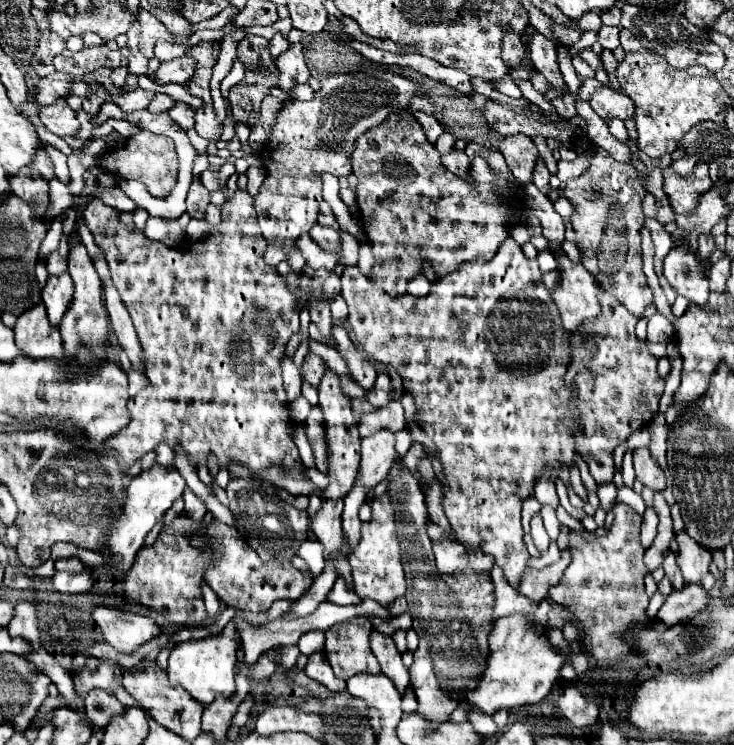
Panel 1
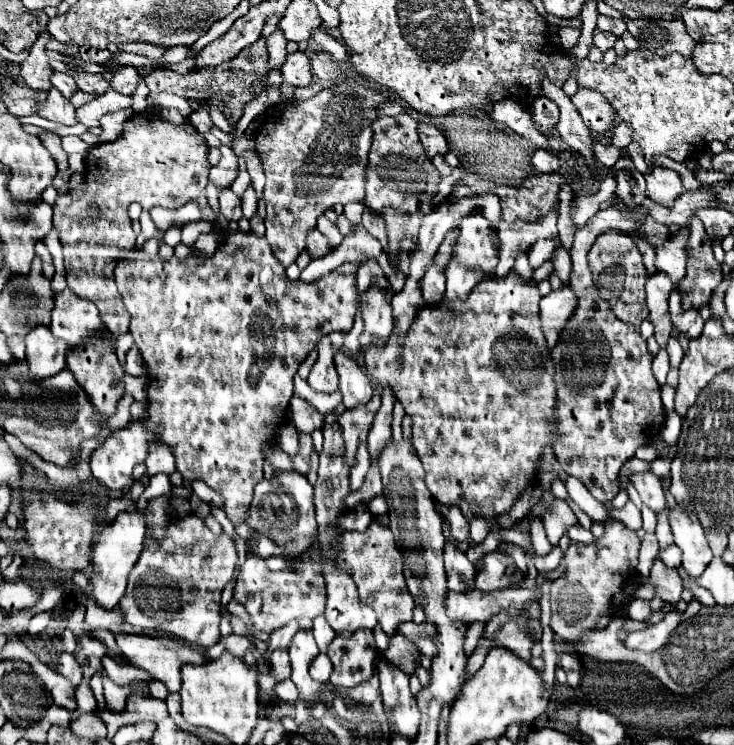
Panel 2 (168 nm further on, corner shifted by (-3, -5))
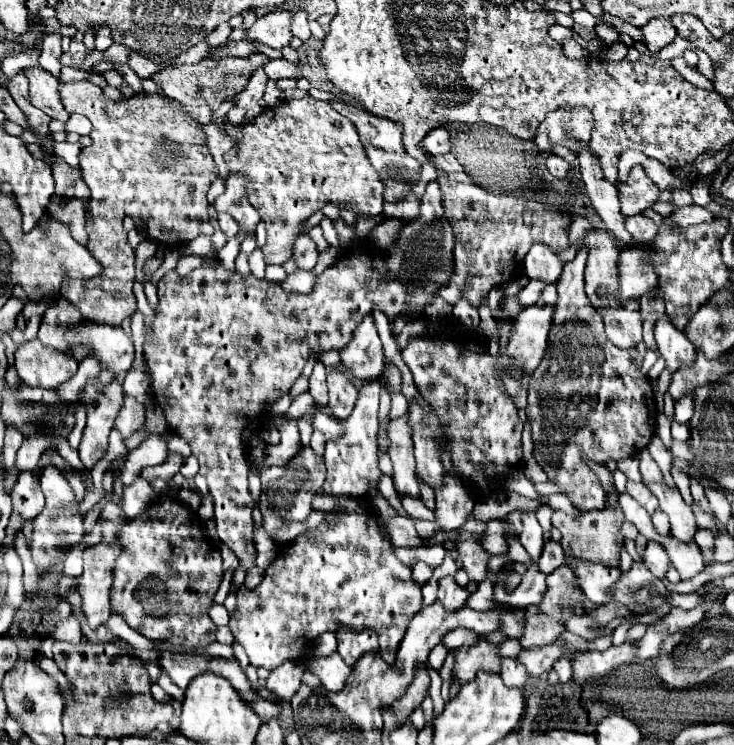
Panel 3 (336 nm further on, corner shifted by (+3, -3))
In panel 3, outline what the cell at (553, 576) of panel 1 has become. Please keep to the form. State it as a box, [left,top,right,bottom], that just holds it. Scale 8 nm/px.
[452,637,502,683]

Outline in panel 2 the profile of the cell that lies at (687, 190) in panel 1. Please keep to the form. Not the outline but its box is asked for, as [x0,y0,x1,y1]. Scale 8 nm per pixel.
[646,167,684,205]

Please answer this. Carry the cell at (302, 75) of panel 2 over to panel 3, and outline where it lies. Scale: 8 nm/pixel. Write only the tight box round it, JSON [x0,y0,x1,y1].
[264,59,302,79]

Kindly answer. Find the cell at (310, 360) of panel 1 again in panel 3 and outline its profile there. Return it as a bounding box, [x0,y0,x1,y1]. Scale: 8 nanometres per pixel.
[310,361,328,405]

